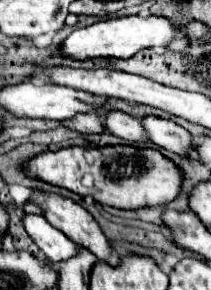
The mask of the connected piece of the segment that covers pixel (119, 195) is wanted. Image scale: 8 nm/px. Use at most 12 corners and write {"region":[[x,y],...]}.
{"region":[[67,147],[27,175],[119,209],[181,191],[157,149]]}

